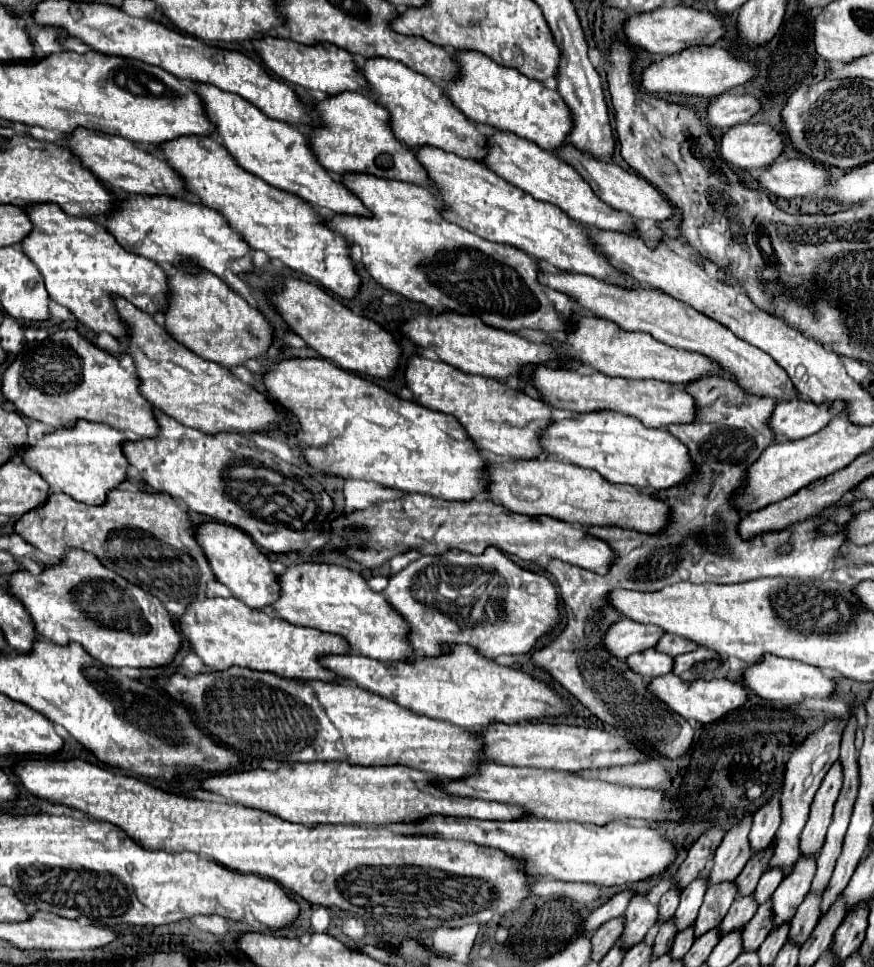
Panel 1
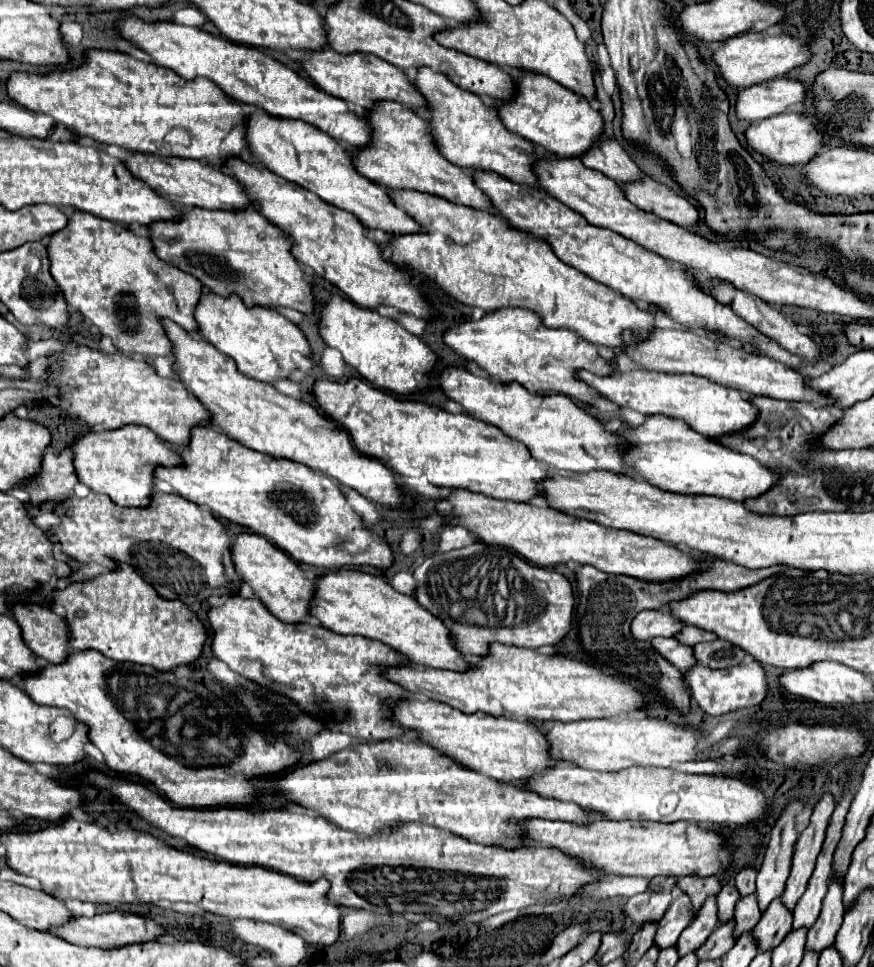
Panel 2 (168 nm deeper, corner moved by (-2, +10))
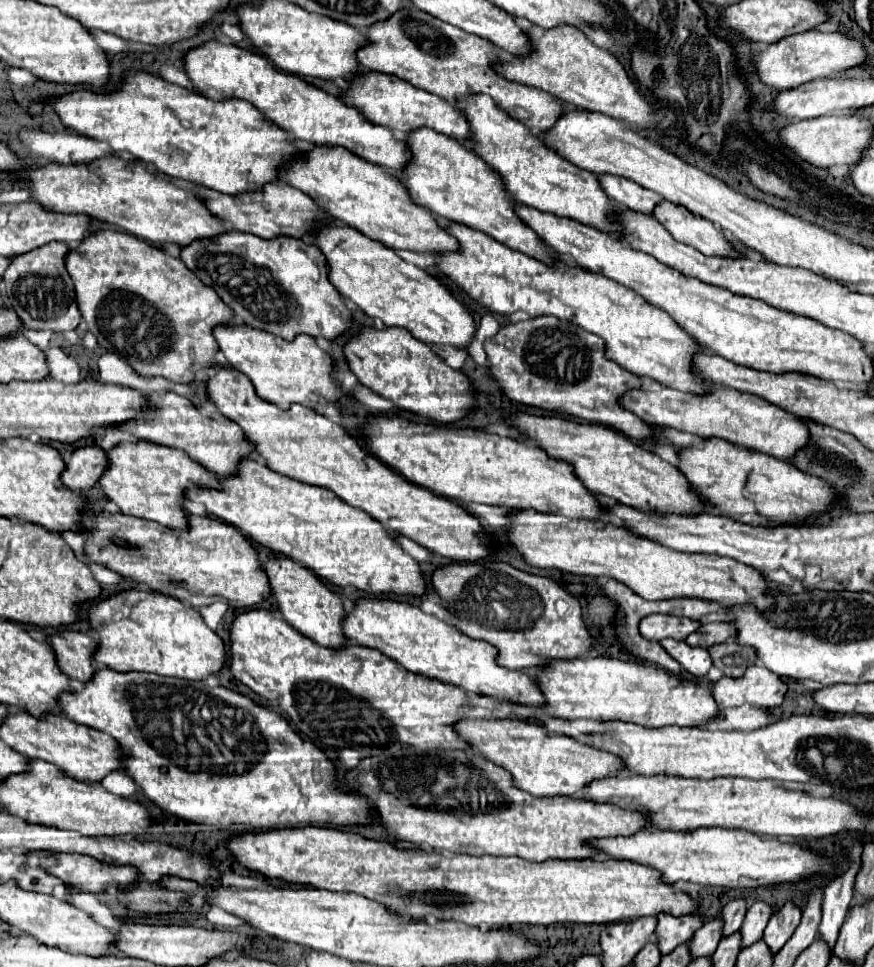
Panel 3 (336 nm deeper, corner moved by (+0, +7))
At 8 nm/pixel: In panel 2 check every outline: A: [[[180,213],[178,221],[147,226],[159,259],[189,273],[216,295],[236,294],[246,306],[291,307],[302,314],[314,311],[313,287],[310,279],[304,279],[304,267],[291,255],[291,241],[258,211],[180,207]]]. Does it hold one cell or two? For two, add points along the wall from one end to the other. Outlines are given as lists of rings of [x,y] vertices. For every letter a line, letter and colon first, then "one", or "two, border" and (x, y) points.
A: one

